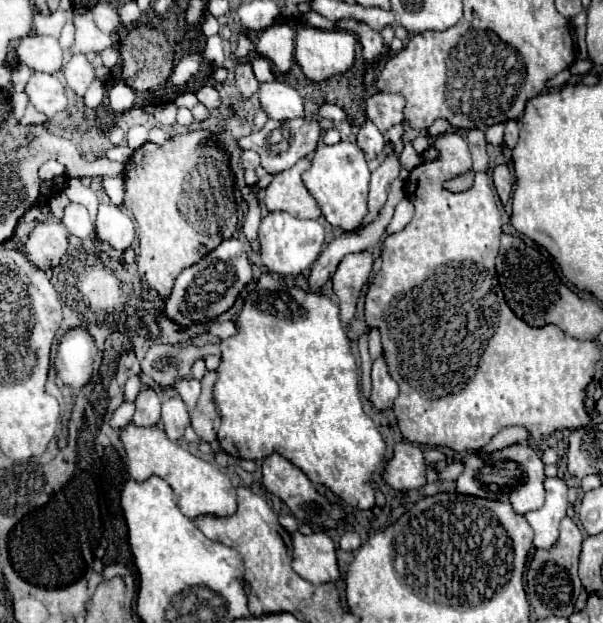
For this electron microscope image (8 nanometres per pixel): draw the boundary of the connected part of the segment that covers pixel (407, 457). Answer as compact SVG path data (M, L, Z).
M398 442L394 454L384 468L384 482L394 490L414 490L426 484L426 462L420 446L410 442Z

